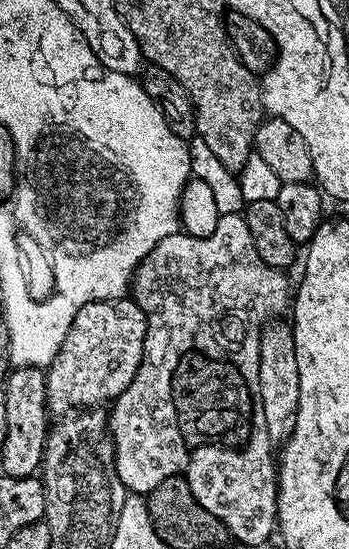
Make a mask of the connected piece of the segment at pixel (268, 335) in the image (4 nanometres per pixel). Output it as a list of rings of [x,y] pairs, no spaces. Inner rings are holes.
[[[268,321],[259,332],[259,384],[261,410],[265,413],[265,429],[272,444],[279,445],[295,431],[297,409],[301,401],[301,373],[297,373],[297,345],[290,322]]]

